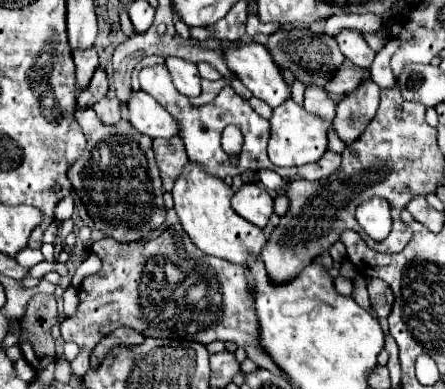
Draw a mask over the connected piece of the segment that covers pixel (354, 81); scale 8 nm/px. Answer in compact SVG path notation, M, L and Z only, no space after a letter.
M345 61L337 73L333 75L333 79L327 83L327 91L329 93L337 93L337 95L347 95L353 93L355 89L359 89L359 85L363 81L369 79L369 69L359 69L355 65L351 65L351 61Z

